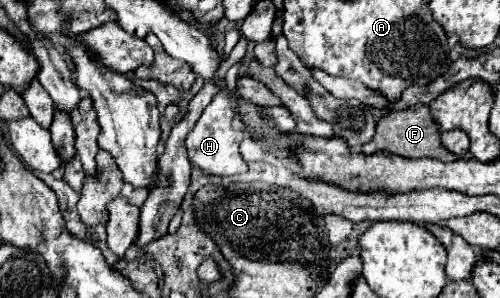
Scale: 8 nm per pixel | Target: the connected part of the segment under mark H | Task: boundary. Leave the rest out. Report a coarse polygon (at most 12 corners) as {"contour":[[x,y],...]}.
{"contour":[[226,90],[202,112],[186,138],[188,160],[212,176],[238,176],[248,164],[238,152],[244,132],[232,124]]}

